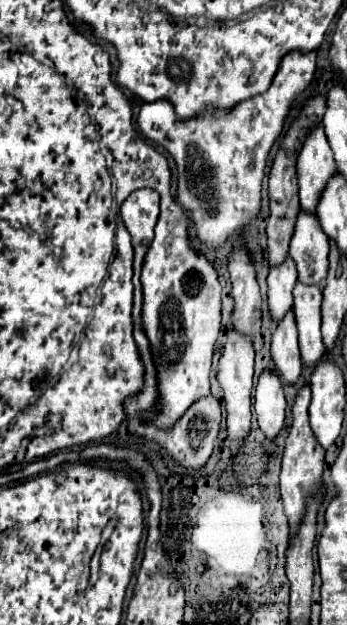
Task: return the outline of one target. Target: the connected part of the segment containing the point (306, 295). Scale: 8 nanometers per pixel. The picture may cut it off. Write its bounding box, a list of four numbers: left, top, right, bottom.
[294,281,326,365]

